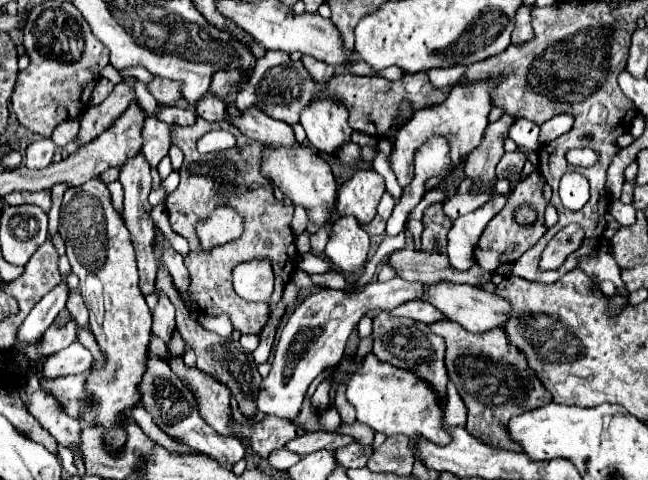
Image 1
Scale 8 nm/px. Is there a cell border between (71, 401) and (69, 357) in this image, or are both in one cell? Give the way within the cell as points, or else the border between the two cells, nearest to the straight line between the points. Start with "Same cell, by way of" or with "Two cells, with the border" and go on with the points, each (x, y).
Two cells, with the border (53, 383), (57, 379), (60, 379), (61, 377), (87, 373)

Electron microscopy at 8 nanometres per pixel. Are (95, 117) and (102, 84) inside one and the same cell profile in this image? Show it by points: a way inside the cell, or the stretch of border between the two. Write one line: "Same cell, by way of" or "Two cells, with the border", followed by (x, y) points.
Two cells, with the border (89, 107), (99, 106), (100, 104), (102, 104), (102, 102), (104, 102), (104, 100), (106, 100), (106, 98), (110, 96), (115, 86)

